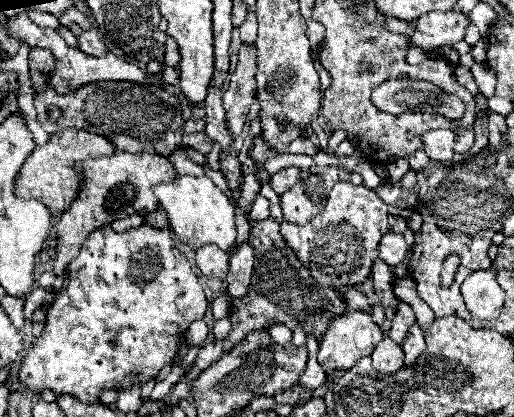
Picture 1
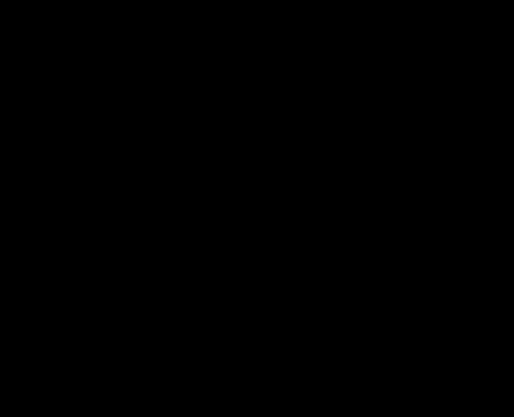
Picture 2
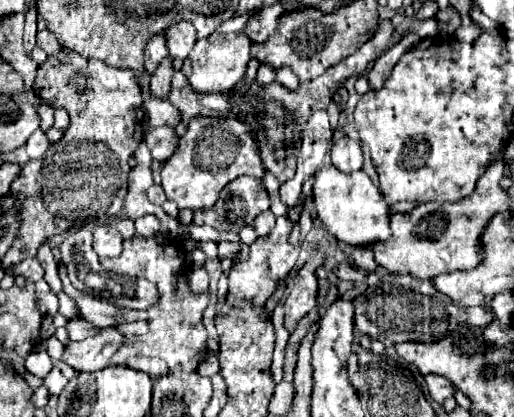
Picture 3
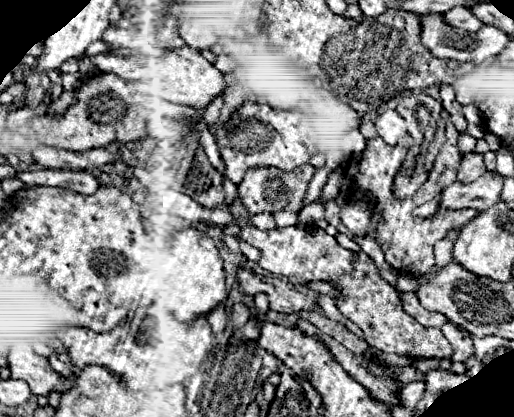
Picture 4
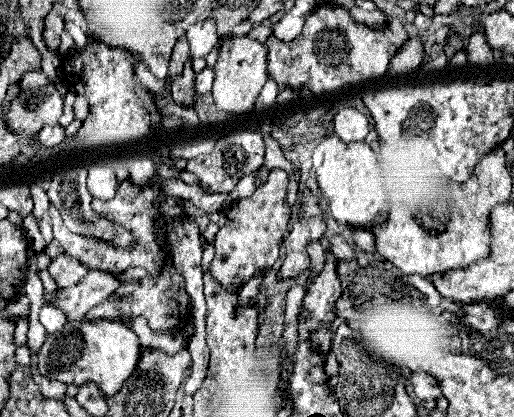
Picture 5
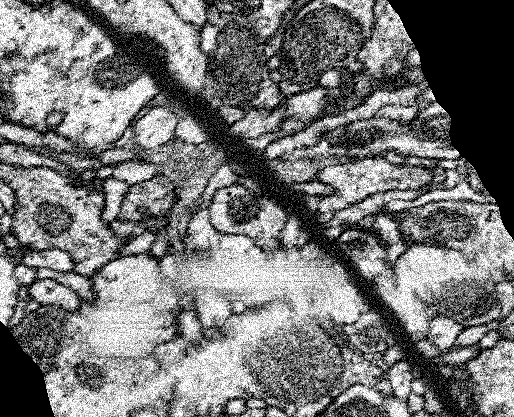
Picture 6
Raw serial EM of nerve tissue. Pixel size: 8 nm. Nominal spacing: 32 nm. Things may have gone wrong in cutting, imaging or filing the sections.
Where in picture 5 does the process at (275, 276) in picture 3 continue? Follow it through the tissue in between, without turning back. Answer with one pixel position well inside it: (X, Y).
(250, 234)

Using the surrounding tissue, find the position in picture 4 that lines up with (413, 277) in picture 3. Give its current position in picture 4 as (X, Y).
(196, 365)

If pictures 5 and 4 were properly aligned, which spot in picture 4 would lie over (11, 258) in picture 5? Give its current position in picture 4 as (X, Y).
(506, 124)

